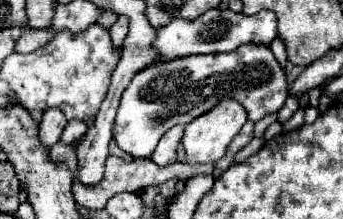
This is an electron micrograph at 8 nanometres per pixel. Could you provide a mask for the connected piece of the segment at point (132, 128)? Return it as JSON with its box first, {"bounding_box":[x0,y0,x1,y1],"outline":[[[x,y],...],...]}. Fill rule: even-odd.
{"bounding_box":[113,45,287,159],"outline":[[[243,45],[233,53],[209,53],[183,57],[139,71],[121,97],[113,137],[133,157],[147,159],[157,141],[173,125],[191,123],[223,99],[235,99],[247,109],[251,121],[277,113],[287,99],[287,73],[267,45]]]}

